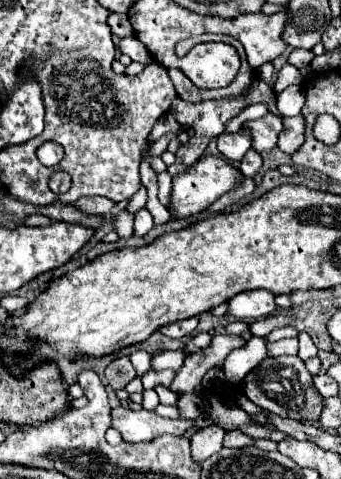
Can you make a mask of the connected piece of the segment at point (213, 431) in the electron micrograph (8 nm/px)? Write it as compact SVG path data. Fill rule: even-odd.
M210 425L206 429L196 431L190 439L192 457L198 463L206 461L210 455L214 455L218 449L222 449L222 437L224 437L224 429L220 425Z

